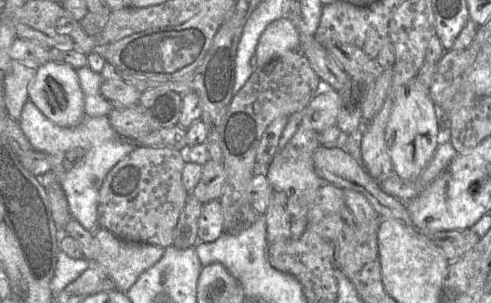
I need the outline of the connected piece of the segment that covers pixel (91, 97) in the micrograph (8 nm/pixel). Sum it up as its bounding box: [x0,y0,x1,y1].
[18,66,135,230]

